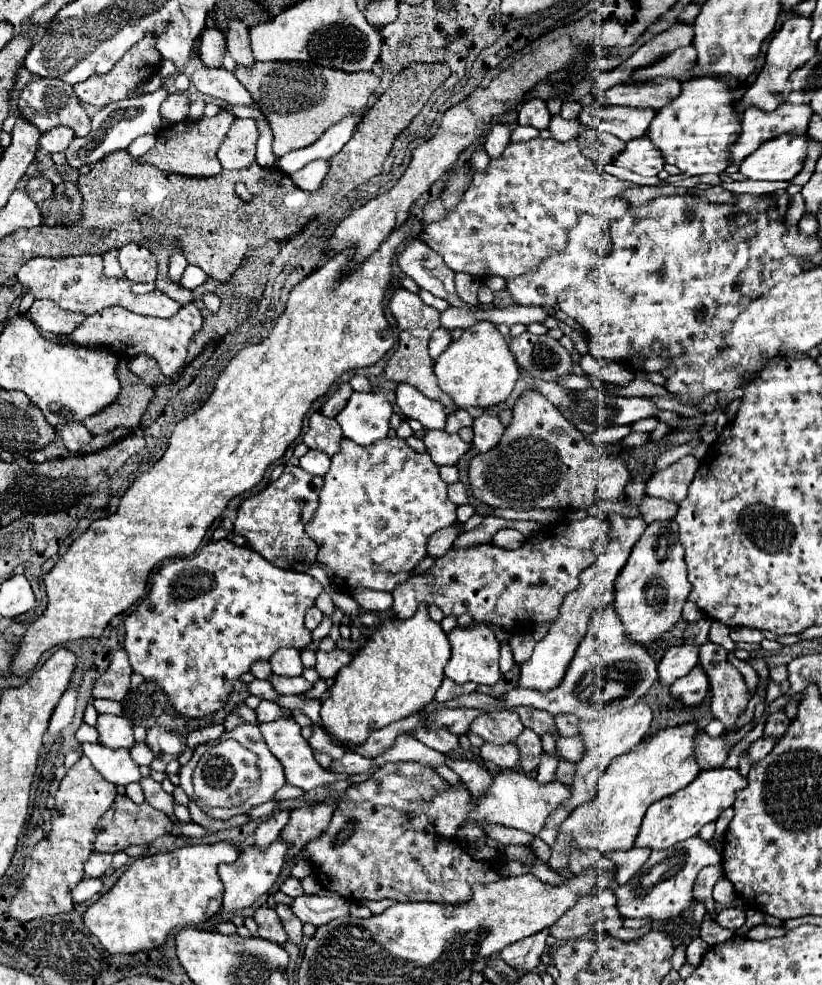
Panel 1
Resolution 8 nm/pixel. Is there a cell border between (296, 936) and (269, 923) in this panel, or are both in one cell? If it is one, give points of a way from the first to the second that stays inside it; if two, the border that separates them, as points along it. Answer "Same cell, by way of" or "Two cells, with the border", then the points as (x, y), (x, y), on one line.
Two cells, with the border (273, 906), (288, 934), (288, 940)

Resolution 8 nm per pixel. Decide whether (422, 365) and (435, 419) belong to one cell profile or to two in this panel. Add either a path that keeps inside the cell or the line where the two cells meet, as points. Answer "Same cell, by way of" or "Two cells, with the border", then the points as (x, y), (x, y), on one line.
Two cells, with the border (397, 384), (407, 383), (415, 387), (420, 393), (426, 395), (426, 397), (441, 401), (447, 416)

